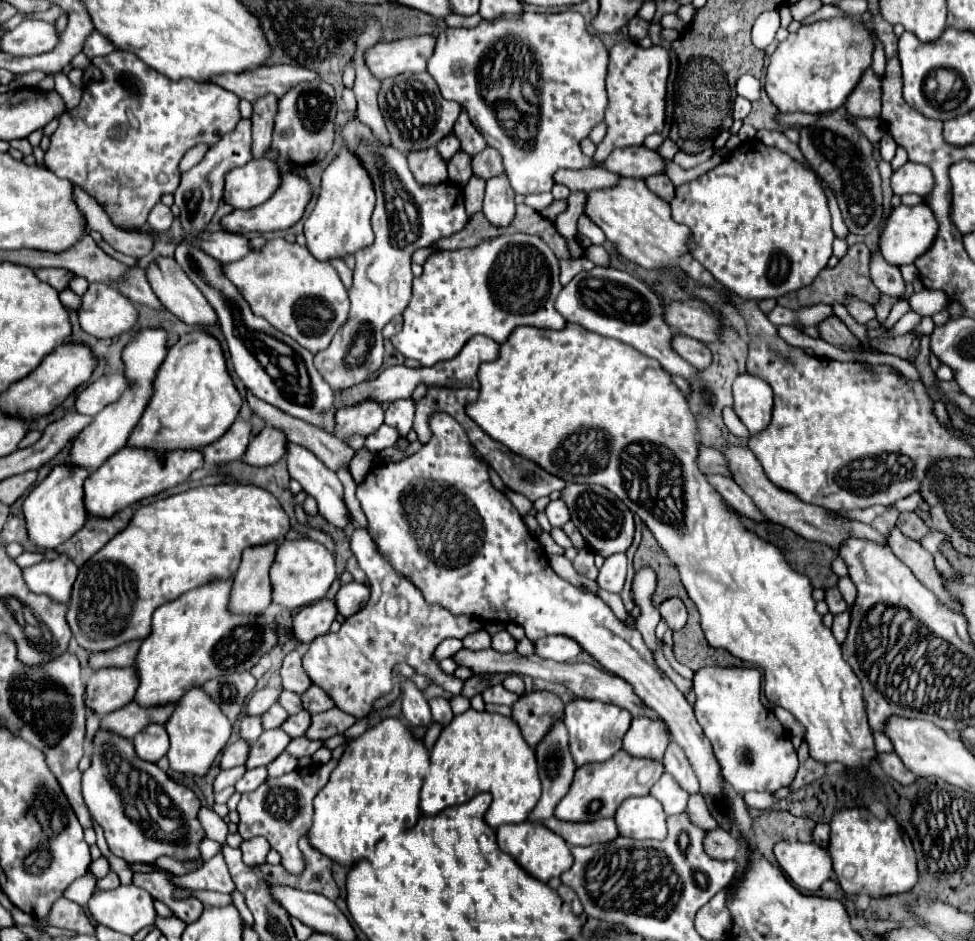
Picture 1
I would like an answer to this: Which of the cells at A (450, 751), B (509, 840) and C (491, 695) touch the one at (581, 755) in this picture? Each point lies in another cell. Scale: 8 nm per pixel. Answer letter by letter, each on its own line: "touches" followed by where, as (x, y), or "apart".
A: apart
B: apart
C: apart

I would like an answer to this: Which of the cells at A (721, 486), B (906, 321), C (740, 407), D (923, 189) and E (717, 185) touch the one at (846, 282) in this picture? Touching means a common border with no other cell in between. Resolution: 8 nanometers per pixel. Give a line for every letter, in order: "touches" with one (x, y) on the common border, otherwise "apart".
A: apart
B: apart
C: apart
D: apart
E: touches (802, 287)

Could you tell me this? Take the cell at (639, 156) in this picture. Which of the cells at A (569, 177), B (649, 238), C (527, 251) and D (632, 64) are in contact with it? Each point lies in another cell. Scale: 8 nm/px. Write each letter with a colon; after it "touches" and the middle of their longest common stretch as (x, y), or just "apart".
A: touches (609, 170)
B: touches (632, 176)
C: apart
D: touches (620, 148)

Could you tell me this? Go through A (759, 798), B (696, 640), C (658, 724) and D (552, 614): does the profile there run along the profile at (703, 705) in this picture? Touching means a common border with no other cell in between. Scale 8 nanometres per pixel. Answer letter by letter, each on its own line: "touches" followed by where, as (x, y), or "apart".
A: touches (757, 791)
B: touches (721, 666)
C: apart
D: touches (710, 744)

